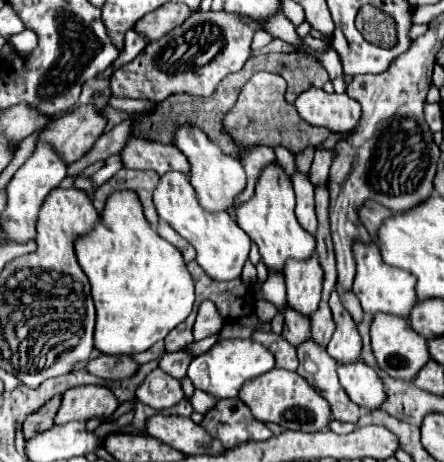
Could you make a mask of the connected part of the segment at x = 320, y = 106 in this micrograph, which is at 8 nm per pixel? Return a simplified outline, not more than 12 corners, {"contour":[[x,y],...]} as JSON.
{"contour":[[308,89],[300,117],[332,133],[352,131],[360,103],[346,93]]}

